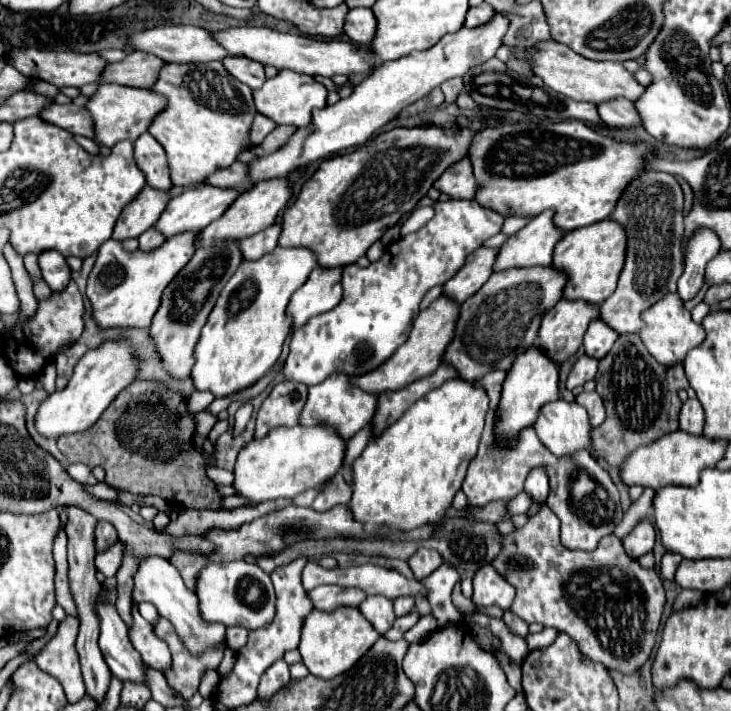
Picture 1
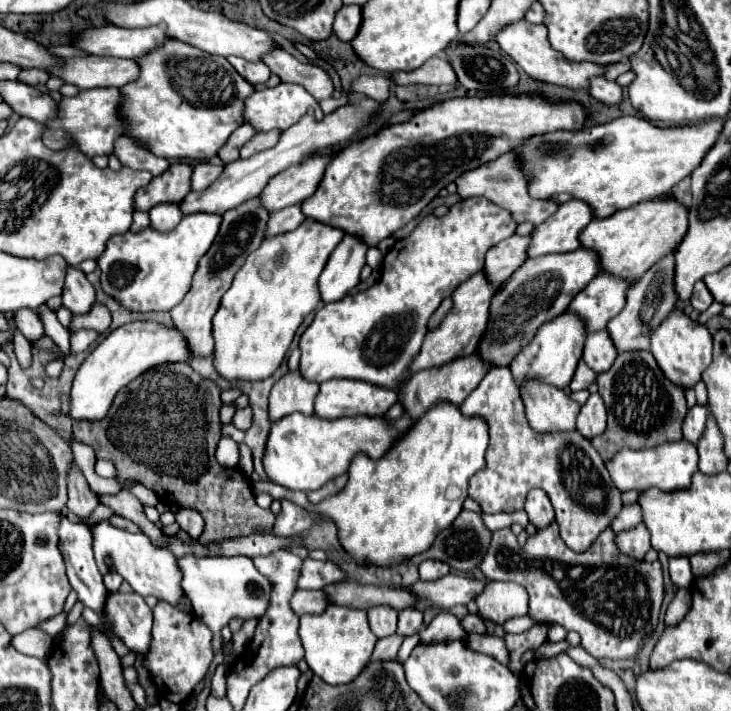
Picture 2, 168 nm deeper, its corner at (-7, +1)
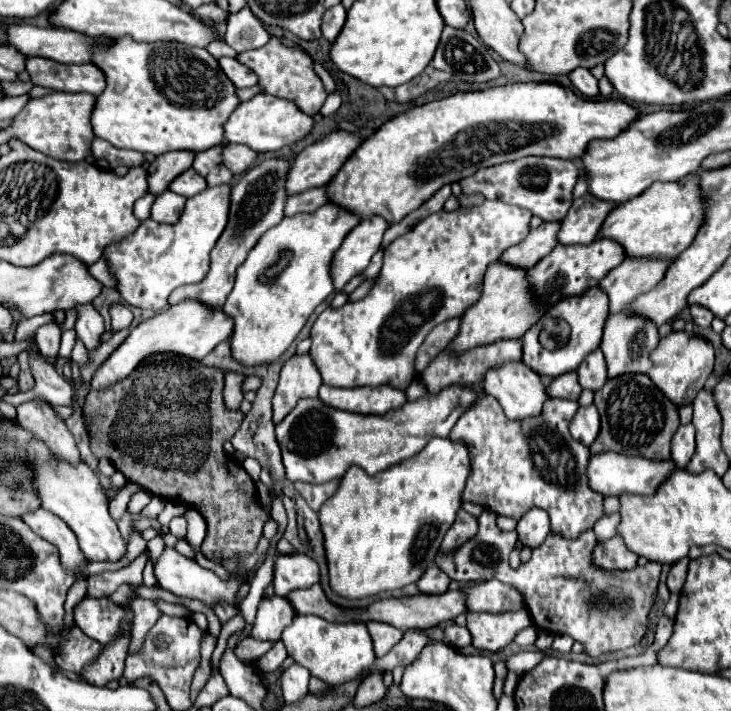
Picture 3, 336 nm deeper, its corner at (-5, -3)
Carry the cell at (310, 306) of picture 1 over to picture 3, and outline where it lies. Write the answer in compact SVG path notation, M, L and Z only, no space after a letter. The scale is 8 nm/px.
M364 219L346 235L330 265L336 291L342 291L354 275L362 273L370 265L370 259L378 251L386 229L388 223L384 219Z

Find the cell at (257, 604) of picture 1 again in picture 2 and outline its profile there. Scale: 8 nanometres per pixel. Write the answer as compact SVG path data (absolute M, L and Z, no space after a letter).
M184 555L176 561L180 563L180 571L182 571L180 585L184 587L186 597L192 601L194 615L212 629L212 648L215 654L222 647L222 627L228 625L232 617L252 619L264 615L270 601L270 583L262 573L258 573L250 557Z

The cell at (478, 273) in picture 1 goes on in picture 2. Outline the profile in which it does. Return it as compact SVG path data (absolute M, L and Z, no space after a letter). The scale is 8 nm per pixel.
M512 235L486 253L484 271L492 283L502 285L528 259L528 239L530 235Z

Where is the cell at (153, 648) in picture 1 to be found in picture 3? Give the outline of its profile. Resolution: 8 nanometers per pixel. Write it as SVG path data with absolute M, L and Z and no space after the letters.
M108 597L102 599L82 599L74 609L74 623L92 639L100 641L102 645L112 643L118 639L120 627L124 625L126 611L120 603L114 603Z

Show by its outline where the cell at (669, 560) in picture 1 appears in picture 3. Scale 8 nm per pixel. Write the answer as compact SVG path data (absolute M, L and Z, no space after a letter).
M686 557L686 559L680 559L678 563L672 565L672 569L670 569L670 573L668 573L668 581L666 581L670 593L676 593L676 595L680 593L680 589L682 589L682 585L684 585L684 579L686 579L688 563L690 563L690 559Z

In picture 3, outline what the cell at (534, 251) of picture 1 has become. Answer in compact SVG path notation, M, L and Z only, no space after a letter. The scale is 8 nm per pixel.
M592 195L574 199L568 215L560 221L558 243L560 245L588 245L594 241L598 227L602 227L606 215L610 213L610 203L602 203Z

